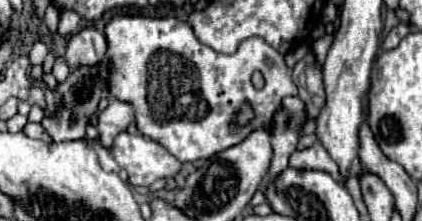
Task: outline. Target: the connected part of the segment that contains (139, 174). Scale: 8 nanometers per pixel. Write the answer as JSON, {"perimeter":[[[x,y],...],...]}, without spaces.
{"perimeter":[[[120,132],[114,138],[112,154],[118,166],[128,172],[128,180],[132,186],[148,188],[158,178],[176,176],[182,166],[158,142],[130,132]]]}

